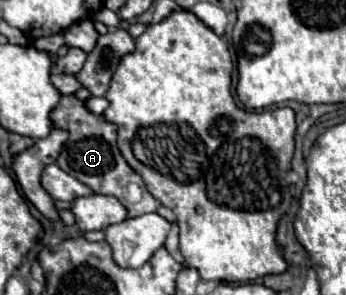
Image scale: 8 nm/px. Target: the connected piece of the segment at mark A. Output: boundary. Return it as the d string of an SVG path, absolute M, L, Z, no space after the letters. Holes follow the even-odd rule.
M61 96L57 108L53 108L49 118L51 118L51 128L61 128L61 130L69 132L69 138L63 144L61 154L57 158L57 166L61 170L65 170L65 172L69 172L69 176L81 180L95 194L115 196L117 200L121 200L121 204L127 208L129 218L137 218L141 214L155 212L159 208L159 202L147 192L141 176L135 174L129 168L129 164L123 160L123 156L117 148L117 126L115 124L105 122L103 116L89 112L87 106L81 100L77 100L77 96ZM129 184L131 184L131 196L135 196L131 202L129 202L129 198L125 198Z

